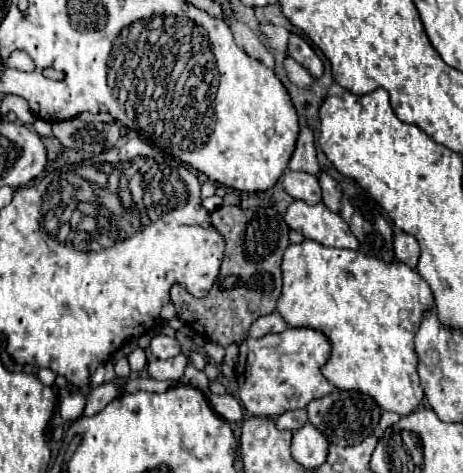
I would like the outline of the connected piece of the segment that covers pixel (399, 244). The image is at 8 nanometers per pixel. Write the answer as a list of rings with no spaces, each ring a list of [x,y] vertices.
[[[398,233],[394,237],[394,257],[396,257],[396,261],[406,263],[410,269],[414,269],[418,265],[418,257],[420,257],[418,241],[408,233]]]

